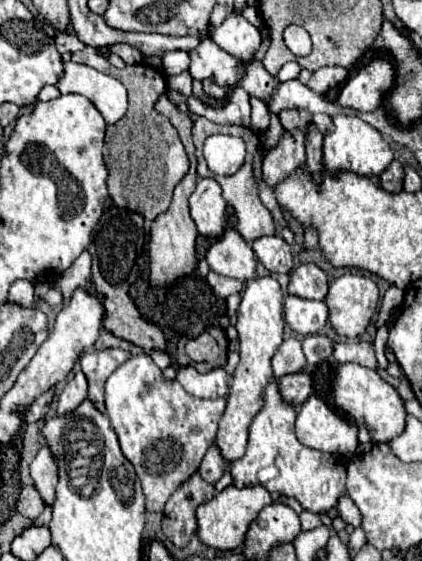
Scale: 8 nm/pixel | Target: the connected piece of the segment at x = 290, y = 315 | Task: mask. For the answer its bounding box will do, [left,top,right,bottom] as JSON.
[284,295,328,335]

